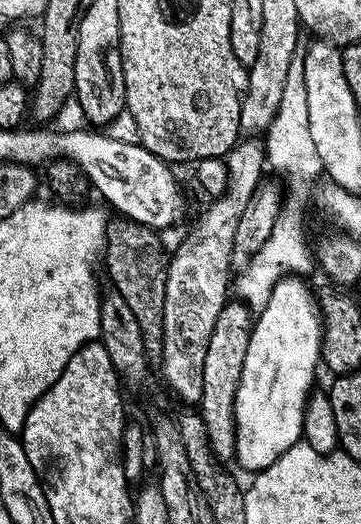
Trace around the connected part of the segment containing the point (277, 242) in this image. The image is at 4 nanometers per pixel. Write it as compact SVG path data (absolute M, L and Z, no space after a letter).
M293 59L291 70L287 70L287 82L283 85L283 99L279 101L279 110L271 122L268 132L264 133L265 162L270 169L285 174L289 178L287 190L284 189L280 214L275 218L271 237L263 242L258 253L251 258L234 279L233 290L238 299L248 304L250 311L260 312L265 308L275 285L286 276L296 273L296 268L305 268L311 264L311 244L305 241L305 210L314 197L320 178L324 175L319 150L311 142L311 126L307 122L307 82L305 66L300 59Z

